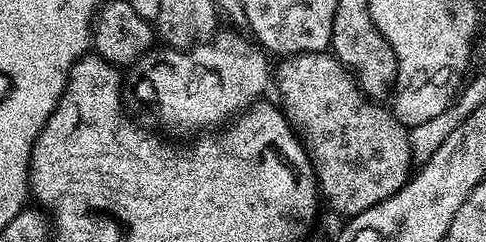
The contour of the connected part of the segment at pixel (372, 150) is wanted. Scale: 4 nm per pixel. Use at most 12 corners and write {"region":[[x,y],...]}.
{"region":[[330,51],[278,61],[322,199],[350,218],[413,175],[407,125]]}

